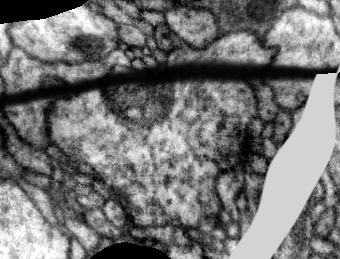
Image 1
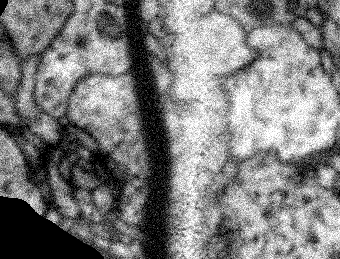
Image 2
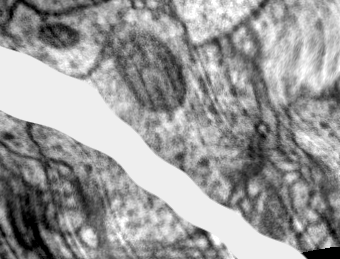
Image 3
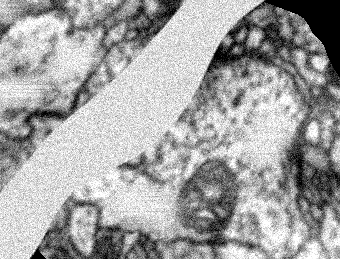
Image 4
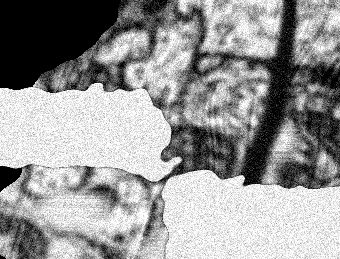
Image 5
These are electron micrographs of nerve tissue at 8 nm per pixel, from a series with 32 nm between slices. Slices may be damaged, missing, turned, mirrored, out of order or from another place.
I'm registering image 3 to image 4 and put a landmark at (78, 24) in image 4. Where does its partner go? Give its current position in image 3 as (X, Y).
(302, 101)

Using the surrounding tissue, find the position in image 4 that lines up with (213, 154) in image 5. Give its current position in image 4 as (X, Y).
(214, 179)

